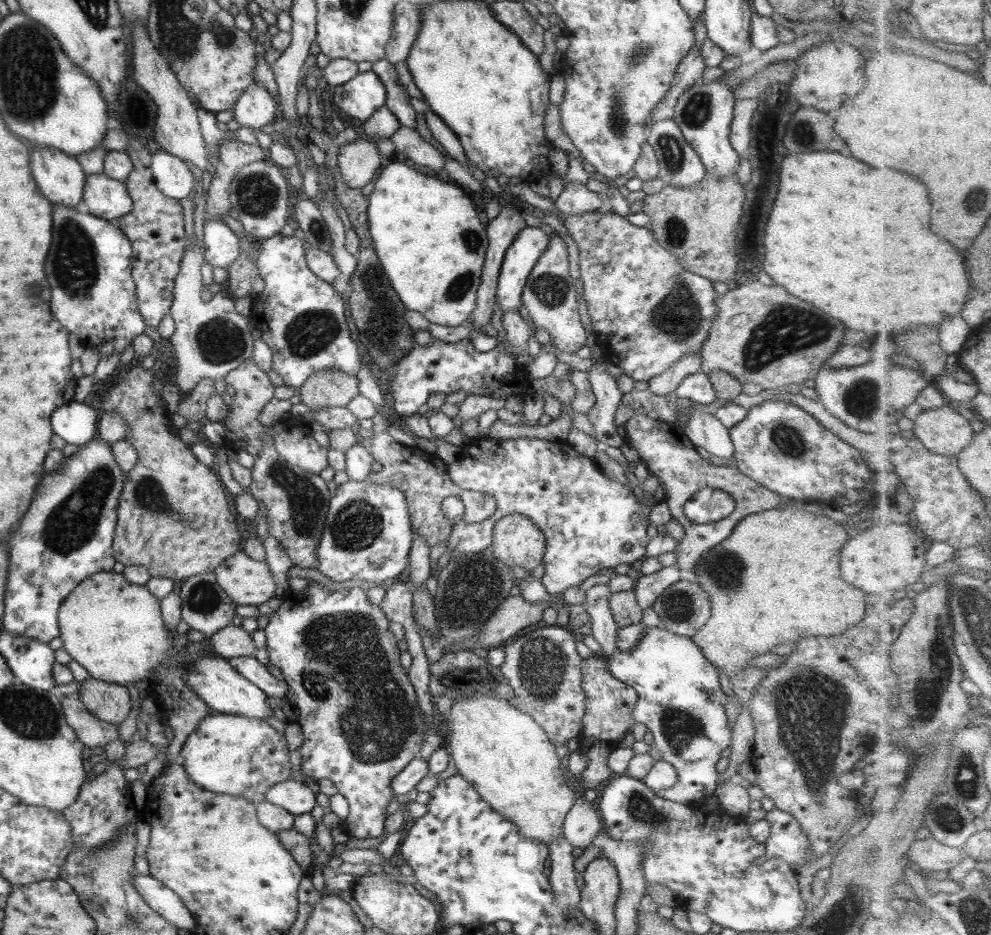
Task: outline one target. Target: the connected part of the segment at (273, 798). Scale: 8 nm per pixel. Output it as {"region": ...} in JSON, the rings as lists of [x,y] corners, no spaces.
{"region":[[[295,777],[282,780],[264,792],[264,800],[295,816],[310,812],[316,804],[313,792]]]}

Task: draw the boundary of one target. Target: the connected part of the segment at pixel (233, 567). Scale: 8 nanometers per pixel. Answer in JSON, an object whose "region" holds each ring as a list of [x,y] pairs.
{"region":[[[241,550],[223,560],[212,574],[233,605],[257,607],[275,597],[275,583],[266,564],[247,558]]]}

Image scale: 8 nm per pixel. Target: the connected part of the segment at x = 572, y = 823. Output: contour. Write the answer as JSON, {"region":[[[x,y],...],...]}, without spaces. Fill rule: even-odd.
{"region":[[[579,790],[573,791],[574,801],[565,815],[561,832],[572,847],[583,850],[603,828],[593,802],[584,799]]]}

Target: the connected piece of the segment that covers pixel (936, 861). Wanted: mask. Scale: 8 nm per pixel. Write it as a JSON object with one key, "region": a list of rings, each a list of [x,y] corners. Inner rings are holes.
{"region":[[[933,836],[917,840],[910,851],[910,857],[913,864],[924,872],[929,871],[932,874],[950,871],[956,867],[966,854],[960,848],[946,846],[936,840]]]}

